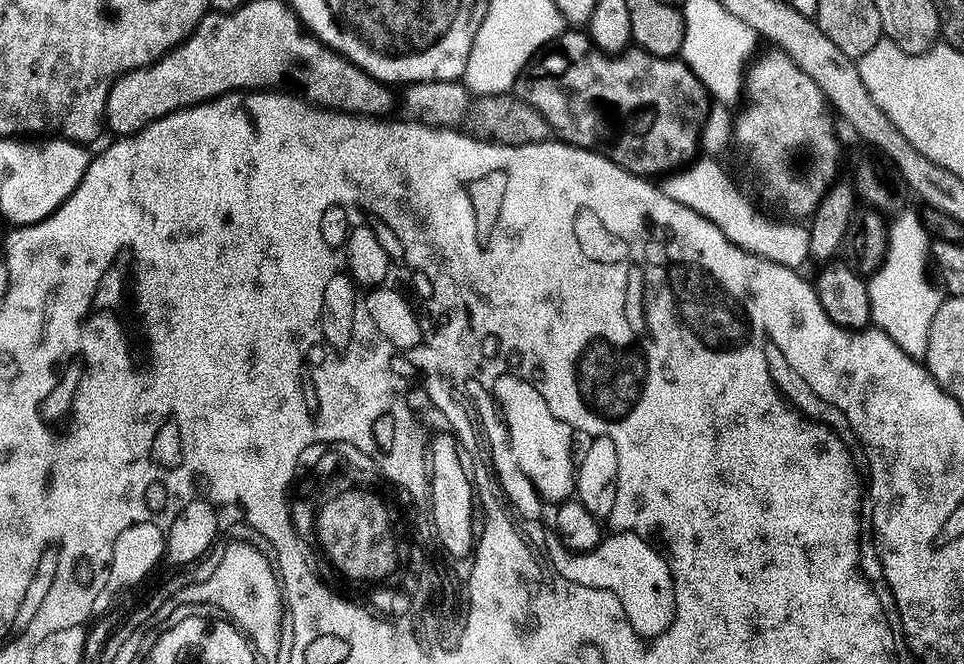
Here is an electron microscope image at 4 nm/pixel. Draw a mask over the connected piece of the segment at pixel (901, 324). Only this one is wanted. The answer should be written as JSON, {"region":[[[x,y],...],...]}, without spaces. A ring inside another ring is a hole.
{"region":[[[901,211],[888,230],[888,249],[879,268],[868,280],[871,323],[885,332],[907,356],[923,358],[928,349],[930,326],[942,303],[939,287],[928,281],[930,272],[930,237],[921,217]]]}

